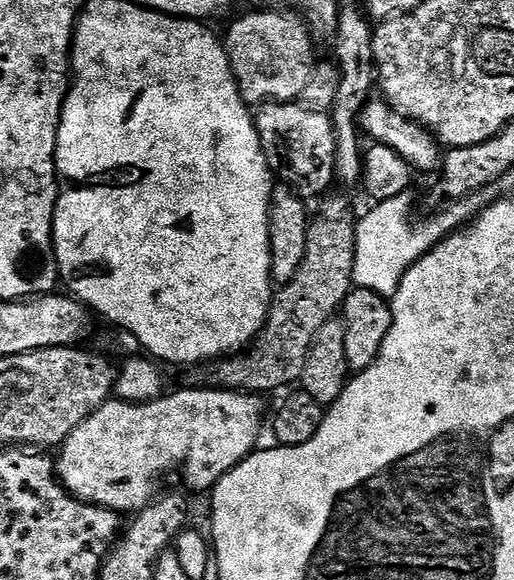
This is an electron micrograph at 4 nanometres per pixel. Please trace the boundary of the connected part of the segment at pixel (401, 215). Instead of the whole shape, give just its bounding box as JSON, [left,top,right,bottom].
[354,192,487,299]

